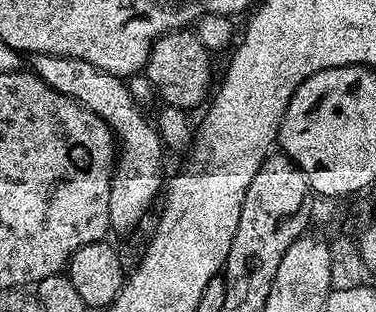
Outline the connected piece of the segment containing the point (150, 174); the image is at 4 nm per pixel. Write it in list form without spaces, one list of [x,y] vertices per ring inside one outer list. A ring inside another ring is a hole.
[[[38,54],[32,62],[32,73],[41,77],[57,92],[63,92],[63,96],[71,96],[79,104],[98,114],[113,129],[119,149],[111,184],[109,225],[114,231],[127,233],[152,208],[156,198],[158,201],[163,190],[161,169],[165,166],[167,150],[156,125],[141,115],[142,107],[131,96],[128,85],[115,75],[95,68],[95,64],[87,64],[87,60],[71,56],[54,54]]]

